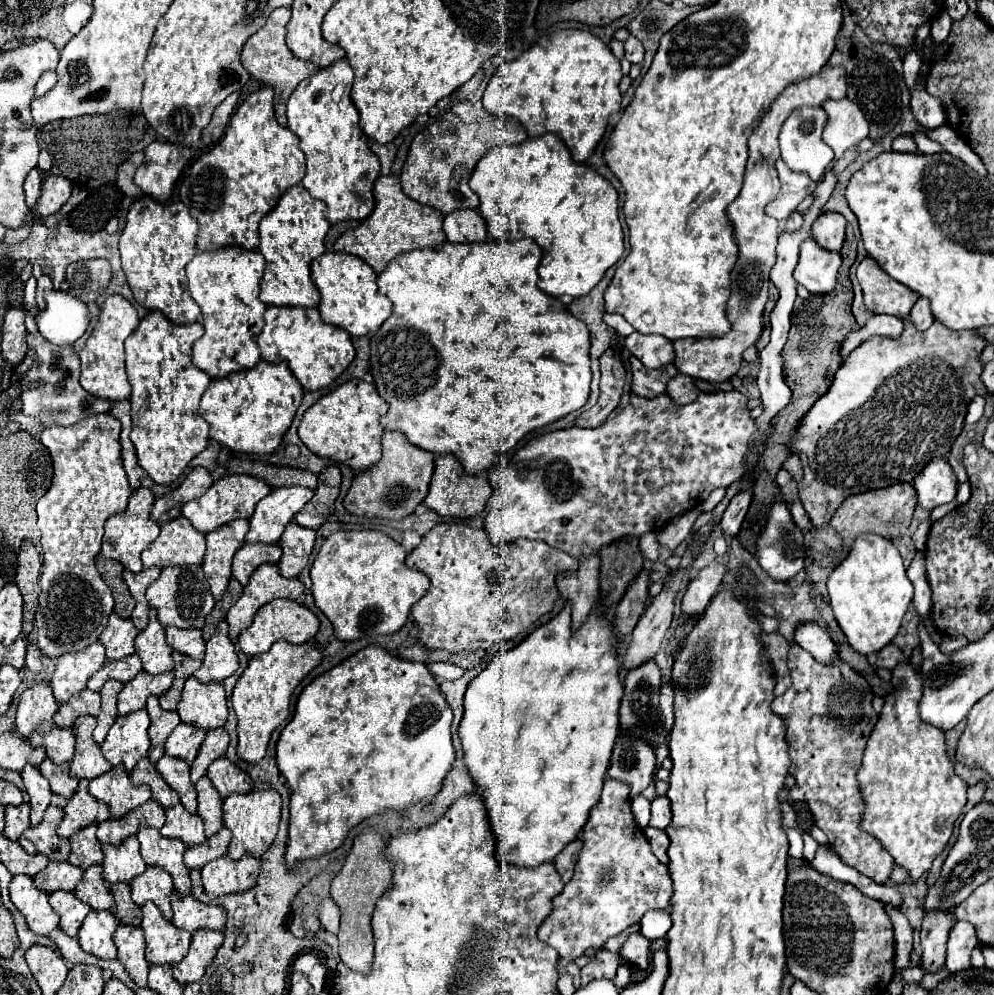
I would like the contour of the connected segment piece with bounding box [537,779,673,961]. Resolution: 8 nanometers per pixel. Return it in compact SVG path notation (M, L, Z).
M607 779L601 801L583 827L583 843L575 875L551 901L553 909L537 931L539 939L567 961L585 955L587 949L603 949L609 937L641 923L647 911L667 909L673 895L669 871L651 853L647 837L633 819L629 787L621 781Z

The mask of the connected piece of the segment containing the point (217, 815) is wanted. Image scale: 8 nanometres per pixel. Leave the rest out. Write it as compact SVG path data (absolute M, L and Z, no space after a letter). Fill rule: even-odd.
M201 777L195 783L195 789L197 789L197 801L199 801L197 815L205 821L205 835L211 837L223 827L223 819L221 819L223 799L219 797L219 791L211 785L209 777Z

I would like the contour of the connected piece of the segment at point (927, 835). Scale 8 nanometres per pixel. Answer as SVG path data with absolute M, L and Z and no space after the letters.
M909 661L897 663L897 667L891 671L891 693L885 697L881 717L867 739L863 763L857 773L865 799L865 813L861 823L863 829L883 843L883 847L889 851L895 863L909 871L911 879L919 879L923 873L927 873L931 869L933 859L945 849L947 841L953 835L953 825L957 817L963 813L969 789L969 785L953 771L953 763L947 755L943 729L927 725L919 717L921 695L923 695L921 669L913 667Z

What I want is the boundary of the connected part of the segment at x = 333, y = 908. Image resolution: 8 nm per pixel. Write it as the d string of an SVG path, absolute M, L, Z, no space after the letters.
M331 897L321 901L321 905L317 909L317 917L319 917L319 921L321 921L325 931L329 931L329 933L337 933L339 931L341 913L339 913L339 907L335 905L335 901Z

